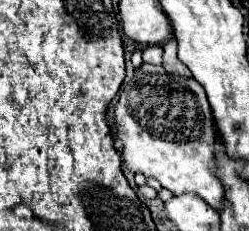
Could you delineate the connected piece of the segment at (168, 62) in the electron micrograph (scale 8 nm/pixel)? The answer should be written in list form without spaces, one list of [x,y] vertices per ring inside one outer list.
[[[168,40],[164,44],[164,56],[162,56],[162,66],[166,72],[170,74],[180,74],[180,76],[186,76],[190,78],[190,70],[176,58],[176,40]]]

